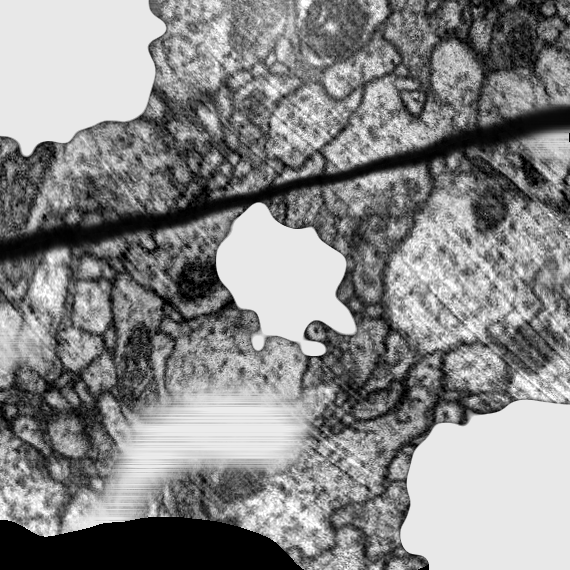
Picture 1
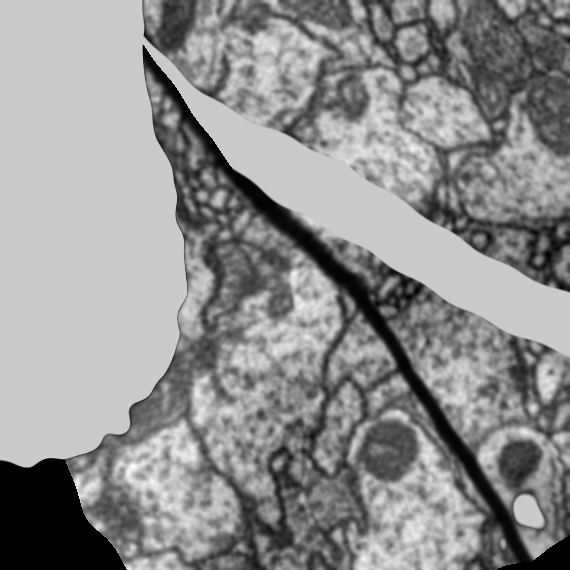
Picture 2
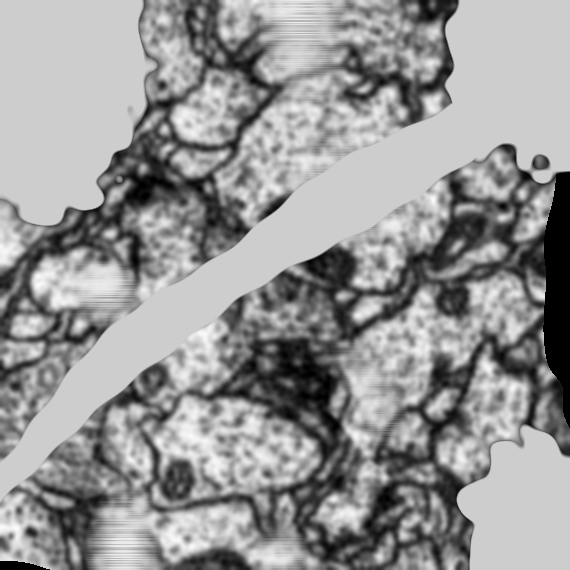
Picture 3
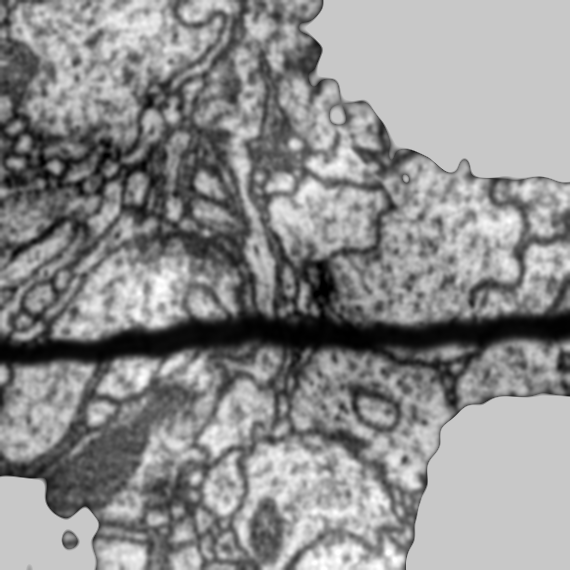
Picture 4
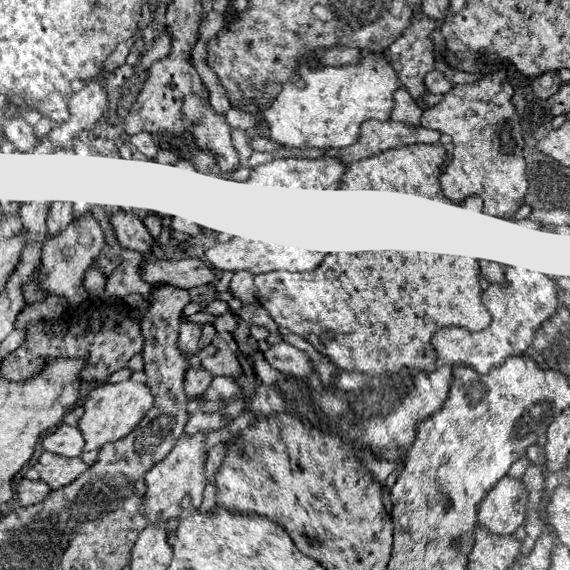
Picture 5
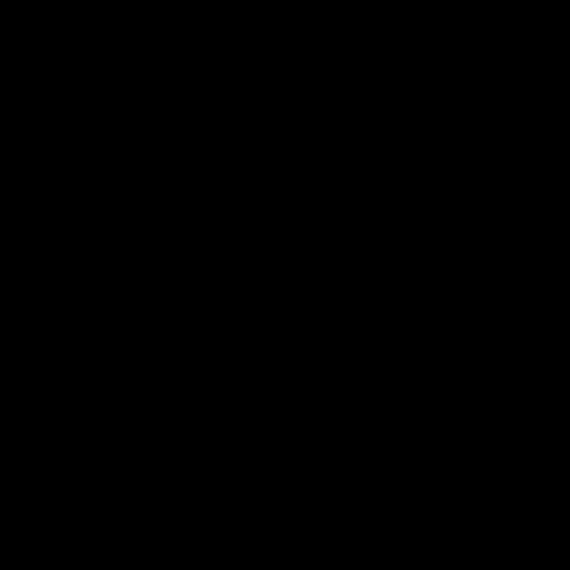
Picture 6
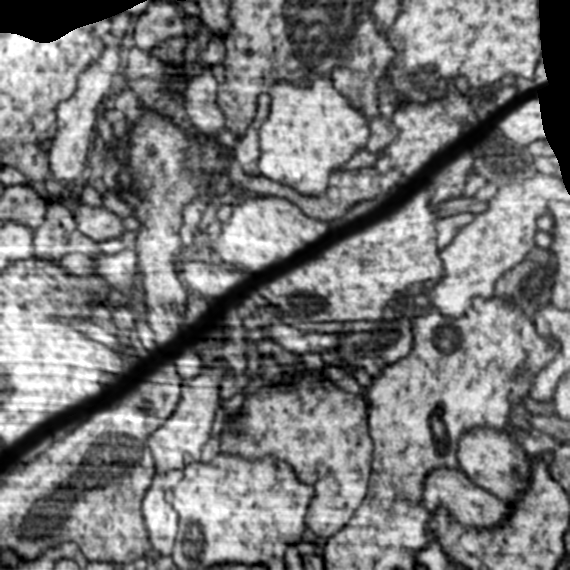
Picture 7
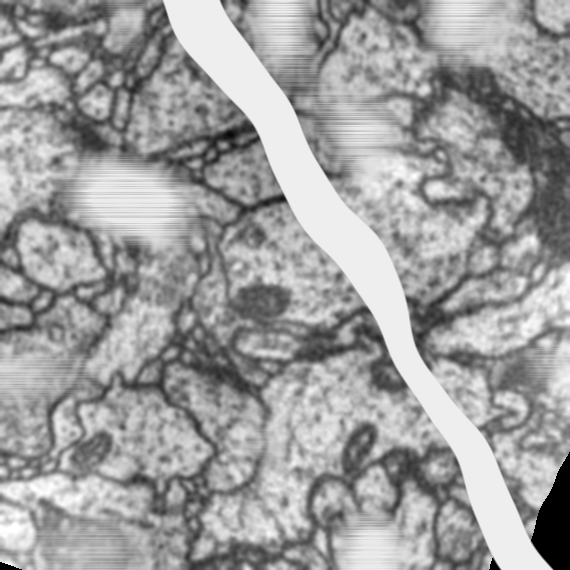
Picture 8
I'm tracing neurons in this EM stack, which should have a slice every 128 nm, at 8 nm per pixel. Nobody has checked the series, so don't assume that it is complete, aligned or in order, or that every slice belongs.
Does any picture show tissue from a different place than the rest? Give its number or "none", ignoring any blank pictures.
none

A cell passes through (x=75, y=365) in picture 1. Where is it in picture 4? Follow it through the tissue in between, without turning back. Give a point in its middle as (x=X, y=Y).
(x=130, y=375)

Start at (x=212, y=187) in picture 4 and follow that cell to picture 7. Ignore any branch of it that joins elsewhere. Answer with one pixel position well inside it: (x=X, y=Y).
(x=98, y=224)

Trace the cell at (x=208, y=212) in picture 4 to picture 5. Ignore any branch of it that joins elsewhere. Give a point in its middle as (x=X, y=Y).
(x=187, y=273)

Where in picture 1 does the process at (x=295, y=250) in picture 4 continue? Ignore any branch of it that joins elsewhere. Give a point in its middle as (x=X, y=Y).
(x=305, y=123)

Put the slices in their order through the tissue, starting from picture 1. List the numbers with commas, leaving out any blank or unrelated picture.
1, 2, 3, 8, 7, 5, 4

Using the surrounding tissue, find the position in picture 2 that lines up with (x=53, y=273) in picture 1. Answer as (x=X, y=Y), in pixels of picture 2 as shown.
(x=444, y=50)

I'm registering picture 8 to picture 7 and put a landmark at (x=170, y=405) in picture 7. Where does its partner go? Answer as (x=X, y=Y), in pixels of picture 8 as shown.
(x=104, y=342)

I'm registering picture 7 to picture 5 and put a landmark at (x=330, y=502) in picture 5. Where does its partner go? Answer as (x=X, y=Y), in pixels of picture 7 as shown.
(x=310, y=430)

